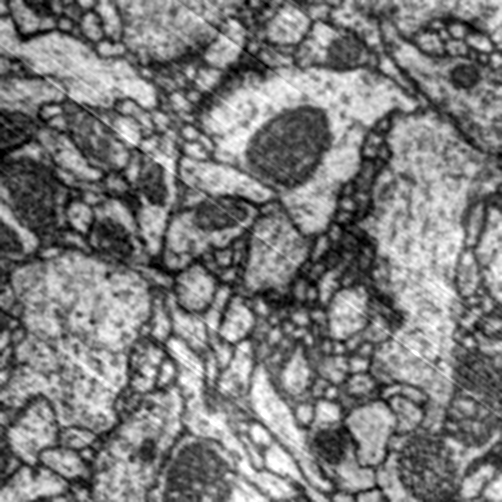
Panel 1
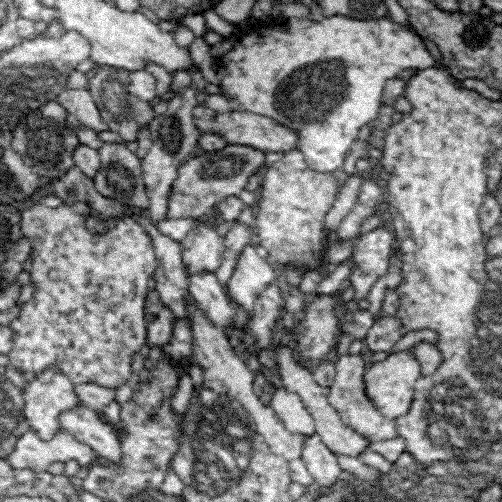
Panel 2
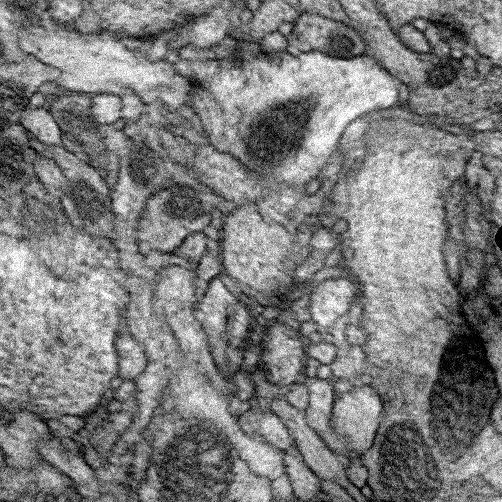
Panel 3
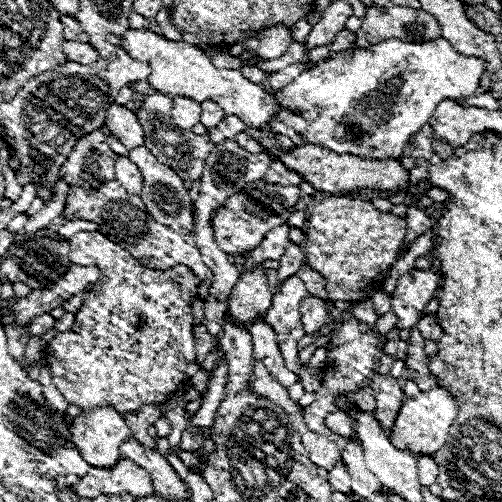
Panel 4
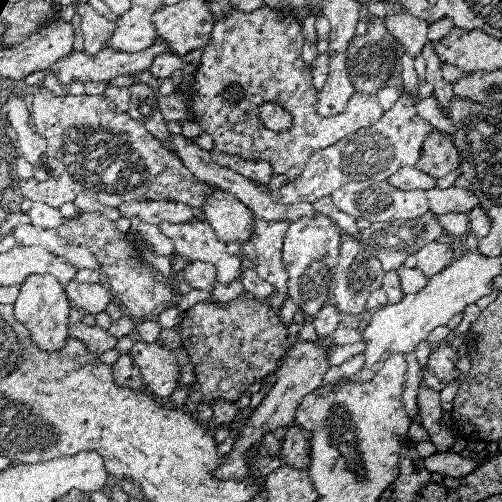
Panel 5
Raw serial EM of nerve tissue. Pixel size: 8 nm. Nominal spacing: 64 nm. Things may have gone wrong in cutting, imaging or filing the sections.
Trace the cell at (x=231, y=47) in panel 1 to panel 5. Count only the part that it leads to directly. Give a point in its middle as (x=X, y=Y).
(x=442, y=364)

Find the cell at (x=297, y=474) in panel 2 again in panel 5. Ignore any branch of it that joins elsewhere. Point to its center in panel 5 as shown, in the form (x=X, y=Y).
(x=41, y=216)

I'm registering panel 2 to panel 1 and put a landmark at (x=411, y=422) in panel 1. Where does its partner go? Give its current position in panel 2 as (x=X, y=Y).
(x=435, y=366)

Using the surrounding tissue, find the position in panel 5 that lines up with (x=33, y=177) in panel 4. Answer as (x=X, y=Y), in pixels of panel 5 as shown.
(x=451, y=97)

